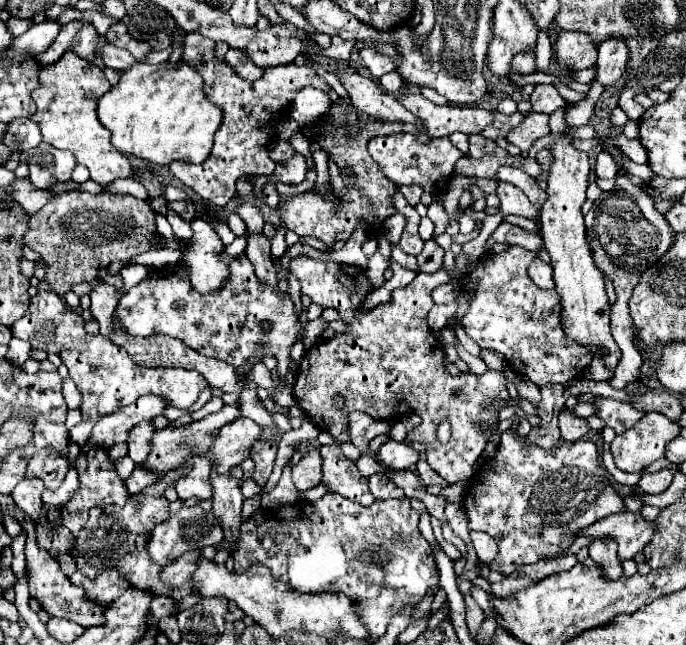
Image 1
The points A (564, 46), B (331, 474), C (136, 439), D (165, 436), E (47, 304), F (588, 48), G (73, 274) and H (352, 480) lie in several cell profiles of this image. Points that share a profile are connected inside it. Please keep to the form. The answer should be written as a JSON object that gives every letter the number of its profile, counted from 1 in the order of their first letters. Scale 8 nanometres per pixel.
{"A":1,"B":2,"C":3,"D":4,"E":5,"F":1,"G":6,"H":2}

